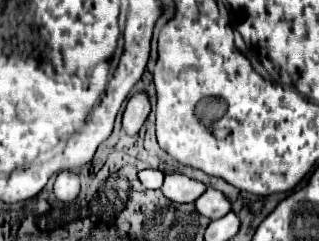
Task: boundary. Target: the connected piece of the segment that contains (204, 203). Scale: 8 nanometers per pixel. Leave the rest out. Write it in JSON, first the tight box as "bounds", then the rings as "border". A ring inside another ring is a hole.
{"bounds":[196,189,230,219],"border":[[[208,189],[196,201],[196,213],[208,219],[220,219],[226,213],[230,213],[230,199],[224,193],[218,193],[218,189]]]}

